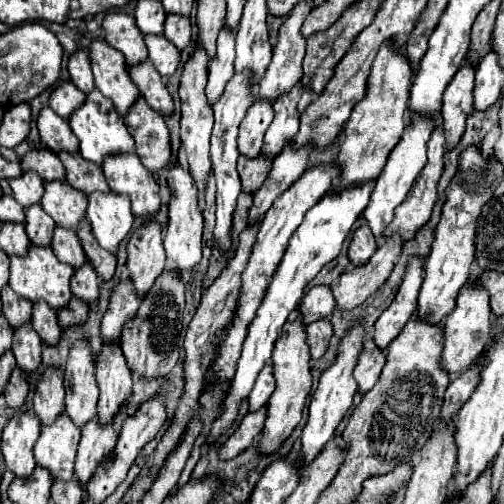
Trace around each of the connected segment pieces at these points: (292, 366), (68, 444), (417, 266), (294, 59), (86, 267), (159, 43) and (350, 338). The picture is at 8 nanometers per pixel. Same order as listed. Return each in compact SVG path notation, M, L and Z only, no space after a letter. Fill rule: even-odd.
M297 317L295 323L285 323L283 325L283 333L281 333L279 341L275 343L273 357L271 357L271 361L273 361L273 373L271 373L269 365L265 365L261 369L261 373L257 375L253 391L247 397L247 401L249 401L249 413L265 407L265 401L267 401L267 419L265 419L265 427L263 427L261 439L257 443L257 451L261 455L273 455L273 453L277 453L279 447L281 447L281 443L299 425L301 415L303 415L303 407L305 407L305 401L307 401L307 395L311 391L309 359L311 359L311 355L309 355L309 345L305 341L305 325L303 325L301 317ZM273 377L275 377L275 391L273 391Z
M65 411L51 425L41 425L33 453L37 463L45 465L53 477L73 477L79 431Z
M413 257L409 261L397 297L393 299L389 309L385 309L381 317L375 321L373 341L381 351L403 331L405 323L413 317L413 309L417 309L413 301L417 301L417 289L421 289L421 273L423 273L423 259Z
M299 1L293 7L293 11L287 17L287 21L281 25L279 37L277 37L277 45L273 49L273 59L271 59L263 79L259 81L259 97L263 101L275 103L281 95L289 93L293 89L293 85L301 79L301 61L305 57L305 39L301 37L301 25L303 25L305 17L309 15L309 11L311 11L311 3L309 1Z
M87 261L81 267L75 269L73 279L71 279L71 291L77 295L81 301L93 305L99 297L99 279L93 269L93 265Z
M145 35L145 45L149 49L149 59L163 77L171 77L181 63L179 49L165 39L165 35Z
M355 325L341 341L339 345L339 355L335 359L335 363L321 375L319 385L311 397L311 405L309 405L309 419L307 425L301 433L299 439L299 467L309 467L311 461L321 453L321 449L327 445L327 441L335 435L335 429L339 425L339 421L343 419L343 415L347 413L347 409L353 403L353 395L357 391L357 383L353 381L353 365L357 361L357 353L361 351L361 343L363 343L363 327Z

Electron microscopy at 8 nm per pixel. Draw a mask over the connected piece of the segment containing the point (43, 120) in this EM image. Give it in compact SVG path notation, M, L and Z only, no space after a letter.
M43 107L39 111L35 123L37 123L37 129L39 129L41 143L47 149L51 149L53 153L57 153L61 149L57 143L71 143L69 151L77 151L77 137L69 129L67 119L59 117L51 107Z

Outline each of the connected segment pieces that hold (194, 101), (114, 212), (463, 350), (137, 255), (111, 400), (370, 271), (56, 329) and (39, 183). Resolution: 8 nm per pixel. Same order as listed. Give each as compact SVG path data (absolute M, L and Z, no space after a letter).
M201 45L195 47L195 51L189 55L189 59L183 65L183 77L179 83L179 97L181 97L181 141L185 147L189 171L195 181L207 183L207 177L211 173L211 161L209 161L209 135L213 127L213 109L207 103L205 97L205 85L207 85L207 71L209 71L209 57Z
M89 193L87 195L87 219L93 225L93 233L101 247L117 253L119 243L131 231L133 215L129 209L129 197L119 193Z
M477 279L467 283L457 299L455 311L445 319L443 323L443 353L441 353L441 369L445 369L449 375L451 373L463 373L469 369L479 355L483 353L485 345L491 341L491 321L493 313L489 309L489 293L477 285Z
M147 223L135 229L127 241L127 269L137 285L139 297L149 291L155 277L161 275L165 267L165 249L163 235L157 223Z
M105 343L99 357L97 357L97 383L99 383L99 389L101 389L101 395L99 395L99 421L101 423L109 423L113 421L113 417L117 415L119 407L123 405L123 401L131 395L131 369L125 361L125 355L121 353L121 347L115 343L115 345L109 345Z
M393 235L377 247L373 257L361 267L349 267L337 281L331 285L335 305L341 311L353 311L369 295L373 295L391 275L397 257L401 255L401 239Z
M35 301L33 303L31 325L47 345L55 345L61 337L61 327L57 323L57 313L45 301Z
M23 171L21 177L9 179L9 185L13 189L13 197L19 205L27 207L27 205L35 205L41 201L41 193L43 193L43 179L33 173L33 171Z

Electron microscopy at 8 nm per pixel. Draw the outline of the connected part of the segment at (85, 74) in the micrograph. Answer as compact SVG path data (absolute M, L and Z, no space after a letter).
M75 51L75 53L69 57L67 71L69 71L71 81L73 81L83 93L89 93L89 91L95 87L95 83L93 83L93 73L91 73L91 63L89 63L89 57L87 57L85 51Z

